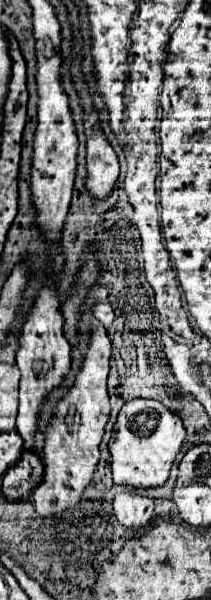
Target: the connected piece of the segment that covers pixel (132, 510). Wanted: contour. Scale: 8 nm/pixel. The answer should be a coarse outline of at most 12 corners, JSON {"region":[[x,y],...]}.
{"region":[[136,491],[114,497],[114,515],[126,529],[142,529],[154,501]]}

